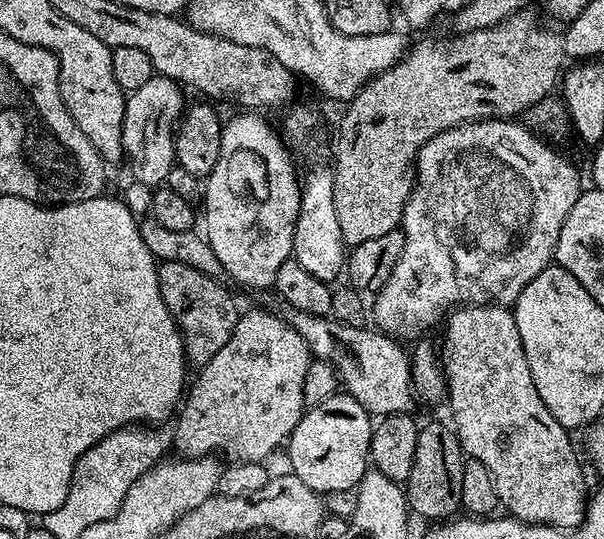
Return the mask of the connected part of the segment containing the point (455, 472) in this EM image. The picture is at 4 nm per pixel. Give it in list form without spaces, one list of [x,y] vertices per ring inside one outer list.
[[[448,423],[445,424],[429,424],[426,428],[424,425],[418,431],[415,462],[411,462],[411,474],[403,484],[412,515],[433,520],[429,522],[448,521],[456,517],[461,508],[463,470],[467,460],[462,453],[456,431]]]

